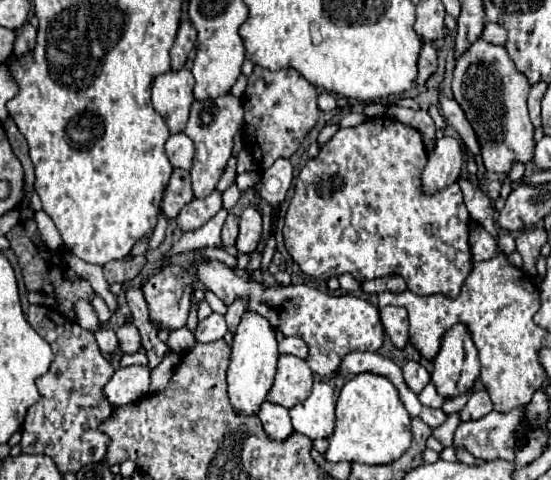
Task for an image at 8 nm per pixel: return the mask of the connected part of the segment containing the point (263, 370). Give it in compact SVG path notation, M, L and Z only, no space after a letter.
M243 313L237 333L233 337L231 347L231 363L227 369L227 385L229 385L229 399L237 415L257 415L261 405L267 401L267 395L273 387L275 367L277 367L277 339L275 331L269 329L269 321L257 313Z

